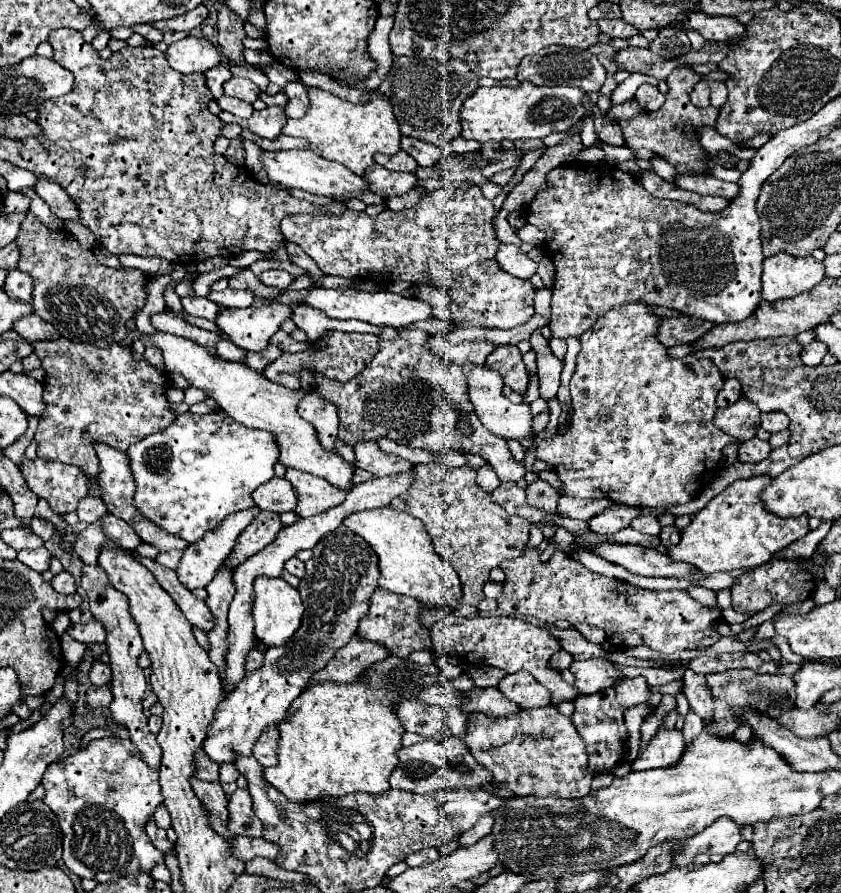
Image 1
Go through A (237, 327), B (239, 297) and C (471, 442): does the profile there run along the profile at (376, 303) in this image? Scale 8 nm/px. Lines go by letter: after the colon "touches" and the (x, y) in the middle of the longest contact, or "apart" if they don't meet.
A: touches (281, 301)
B: apart
C: touches (393, 326)

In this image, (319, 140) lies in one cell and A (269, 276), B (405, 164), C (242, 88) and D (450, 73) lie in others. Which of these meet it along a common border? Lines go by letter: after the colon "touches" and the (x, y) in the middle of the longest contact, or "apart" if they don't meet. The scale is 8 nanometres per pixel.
A: apart
B: touches (385, 154)
C: apart
D: touches (392, 109)

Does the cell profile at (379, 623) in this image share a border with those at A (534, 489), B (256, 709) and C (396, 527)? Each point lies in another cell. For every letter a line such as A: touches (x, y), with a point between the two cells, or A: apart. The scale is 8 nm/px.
A: apart
B: touches (368, 608)
C: touches (403, 594)

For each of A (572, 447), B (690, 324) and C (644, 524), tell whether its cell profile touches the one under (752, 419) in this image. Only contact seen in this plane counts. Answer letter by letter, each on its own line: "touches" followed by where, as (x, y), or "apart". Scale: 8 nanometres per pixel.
A: touches (720, 428)
B: apart
C: apart

